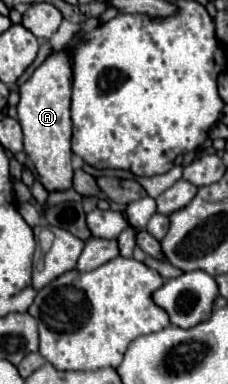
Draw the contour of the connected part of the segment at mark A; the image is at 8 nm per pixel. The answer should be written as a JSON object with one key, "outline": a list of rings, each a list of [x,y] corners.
{"outline":[[[68,50],[54,52],[46,58],[42,66],[20,86],[18,102],[18,122],[24,132],[24,152],[34,162],[38,180],[48,192],[64,192],[72,188],[72,152],[70,152],[70,80],[72,66]]]}

